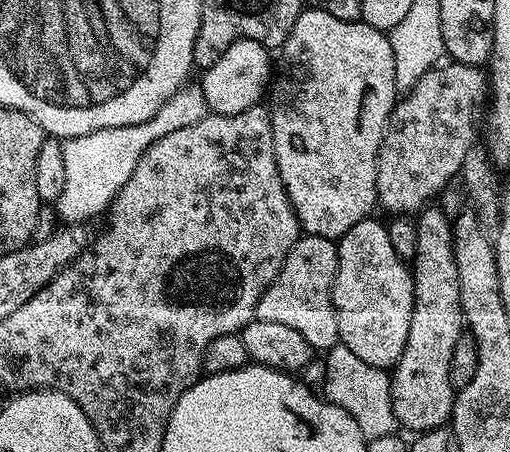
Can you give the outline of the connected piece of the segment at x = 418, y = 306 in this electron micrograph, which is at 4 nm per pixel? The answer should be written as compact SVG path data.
M425 206L415 217L418 234L417 253L410 261L414 282L414 310L410 314L410 334L406 334L406 350L391 369L393 414L401 429L409 428L412 434L429 432L445 427L452 419L454 389L450 378L450 358L465 331L462 294L458 290L458 262L454 258L453 221L440 208Z

